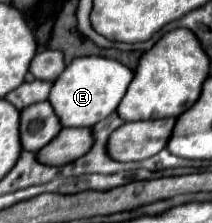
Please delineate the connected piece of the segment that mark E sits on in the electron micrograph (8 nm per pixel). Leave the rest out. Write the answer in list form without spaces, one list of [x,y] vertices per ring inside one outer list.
[[[78,57],[54,81],[48,101],[54,105],[64,127],[90,127],[114,113],[134,79],[134,71],[114,59],[106,57]]]

